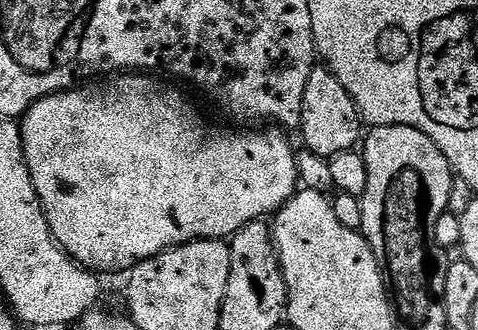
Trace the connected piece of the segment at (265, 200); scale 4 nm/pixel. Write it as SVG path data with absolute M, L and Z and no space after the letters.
M120 74L115 78L105 79L103 82L93 83L91 86L77 86L67 92L56 92L53 96L47 96L42 98L34 105L29 112L24 113L22 119L19 121L20 137L22 138L22 146L24 147L24 157L26 158L26 166L30 170L30 178L34 182L34 190L38 194L40 204L44 208L46 214L46 222L50 226L50 230L54 234L54 238L59 242L61 248L76 261L77 264L83 264L85 268L97 273L103 274L103 272L124 272L136 267L137 264L141 264L143 260L149 260L158 255L159 252L165 252L171 248L177 248L183 244L189 244L195 240L224 240L225 238L231 238L236 235L238 230L242 230L247 224L259 221L261 218L271 217L273 214L279 212L280 208L298 191L298 185L296 185L296 179L300 176L300 168L296 165L296 152L292 149L292 144L288 141L289 133L281 130L276 126L264 126L261 132L235 132L232 128L208 128L206 121L200 117L200 112L179 92L176 88L171 88L168 84L163 84L160 80L155 80L155 75L152 74Z

